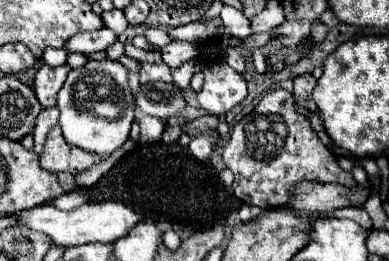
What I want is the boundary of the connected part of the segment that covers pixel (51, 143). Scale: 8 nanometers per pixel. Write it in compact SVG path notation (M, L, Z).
M55 125L49 131L49 135L45 139L45 149L41 153L41 167L47 171L53 171L53 173L67 171L67 173L77 175L99 161L101 161L99 155L87 153L79 147L69 145L61 135L59 125Z

